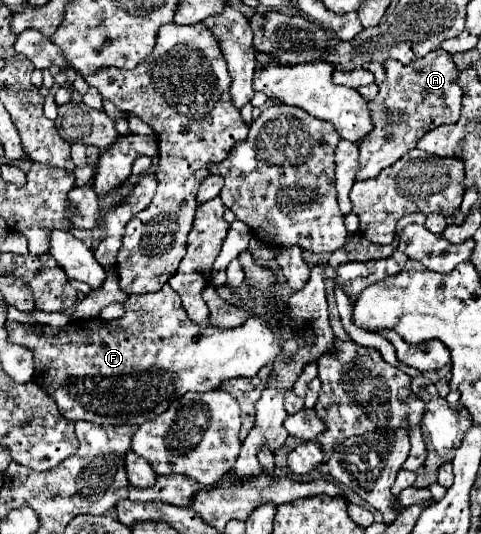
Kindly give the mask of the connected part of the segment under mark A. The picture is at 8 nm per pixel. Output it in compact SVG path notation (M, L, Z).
M434 50L418 62L402 66L400 62L384 62L386 80L378 84L378 94L368 102L372 112L374 130L362 138L360 148L360 170L356 180L378 176L384 168L402 158L412 150L418 140L432 128L442 124L454 124L460 118L462 90L458 86L458 68L452 56L444 50Z

